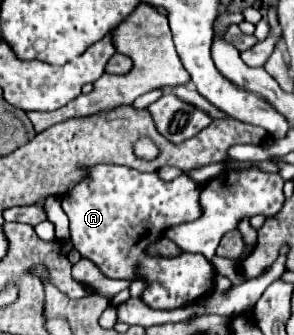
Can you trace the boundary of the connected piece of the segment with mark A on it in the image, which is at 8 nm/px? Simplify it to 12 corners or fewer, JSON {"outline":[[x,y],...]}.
{"outline":[[93,166],[63,198],[71,244],[173,310],[213,292],[201,254],[147,256],[201,216],[187,174]]}

